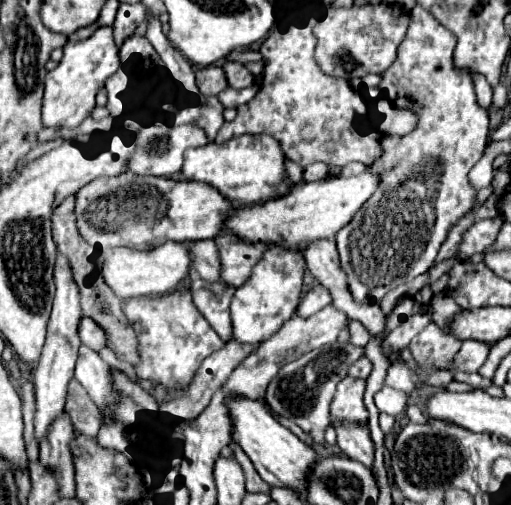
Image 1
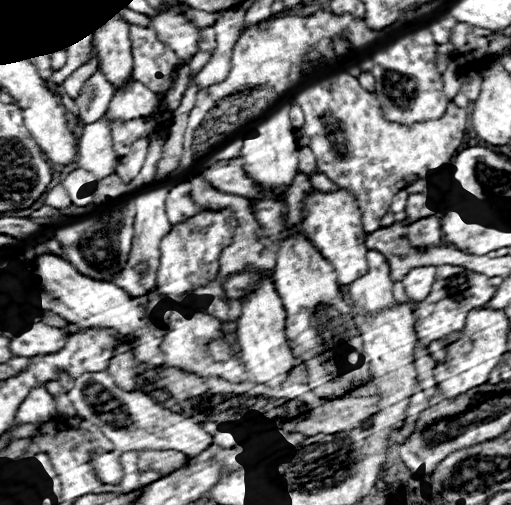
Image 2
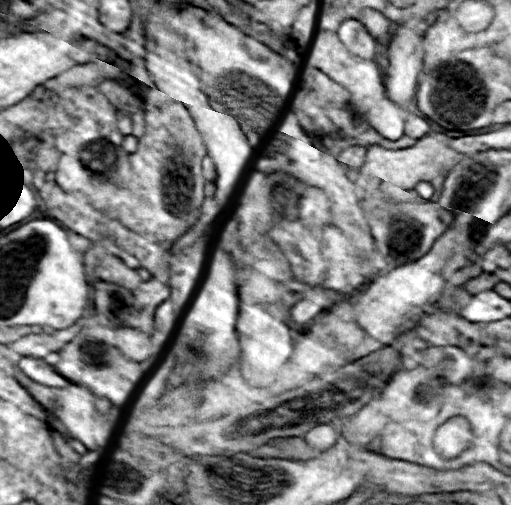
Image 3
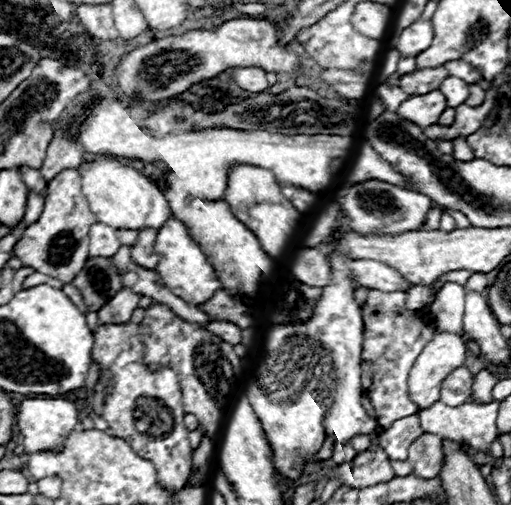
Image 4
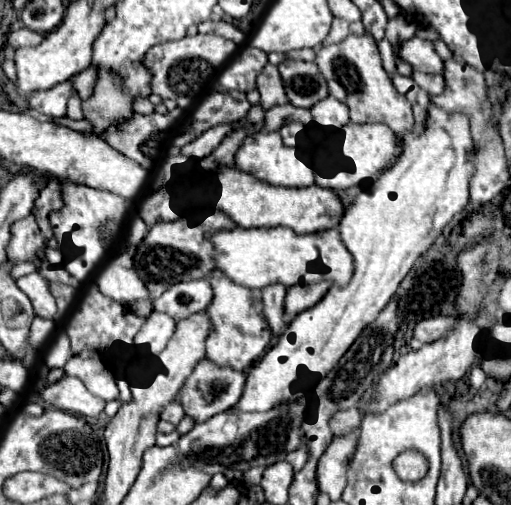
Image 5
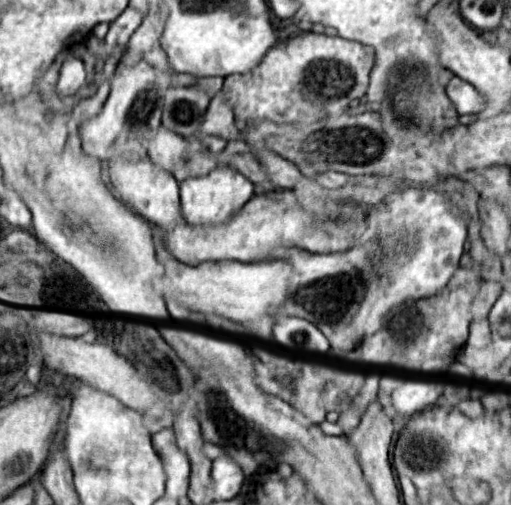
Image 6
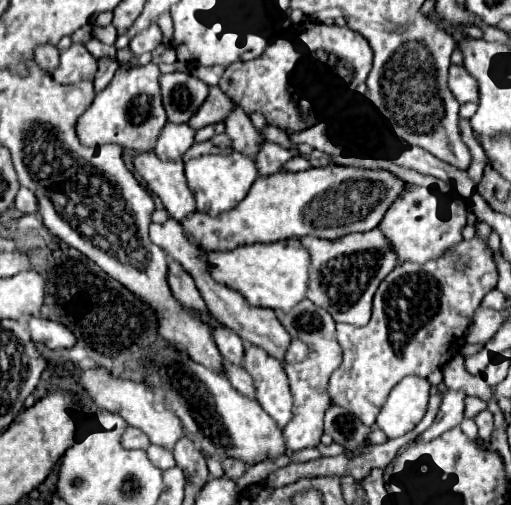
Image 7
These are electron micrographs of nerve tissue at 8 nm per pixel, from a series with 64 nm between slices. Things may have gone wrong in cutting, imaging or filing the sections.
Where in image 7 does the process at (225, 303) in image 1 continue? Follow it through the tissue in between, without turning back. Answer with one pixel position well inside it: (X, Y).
(183, 287)

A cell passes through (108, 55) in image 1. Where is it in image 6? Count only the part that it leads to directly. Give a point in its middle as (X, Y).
(72, 75)

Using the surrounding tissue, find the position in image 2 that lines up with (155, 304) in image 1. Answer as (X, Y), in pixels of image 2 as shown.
(233, 355)

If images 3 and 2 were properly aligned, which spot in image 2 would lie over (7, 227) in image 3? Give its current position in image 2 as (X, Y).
(505, 148)

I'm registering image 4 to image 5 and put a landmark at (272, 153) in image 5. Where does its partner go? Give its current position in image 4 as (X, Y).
(181, 266)

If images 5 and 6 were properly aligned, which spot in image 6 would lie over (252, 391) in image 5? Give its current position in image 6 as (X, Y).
(251, 380)

